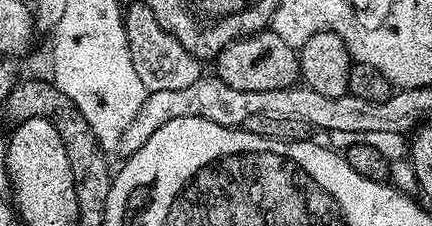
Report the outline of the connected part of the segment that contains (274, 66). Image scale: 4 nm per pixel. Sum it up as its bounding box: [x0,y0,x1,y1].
[216,29,301,91]

